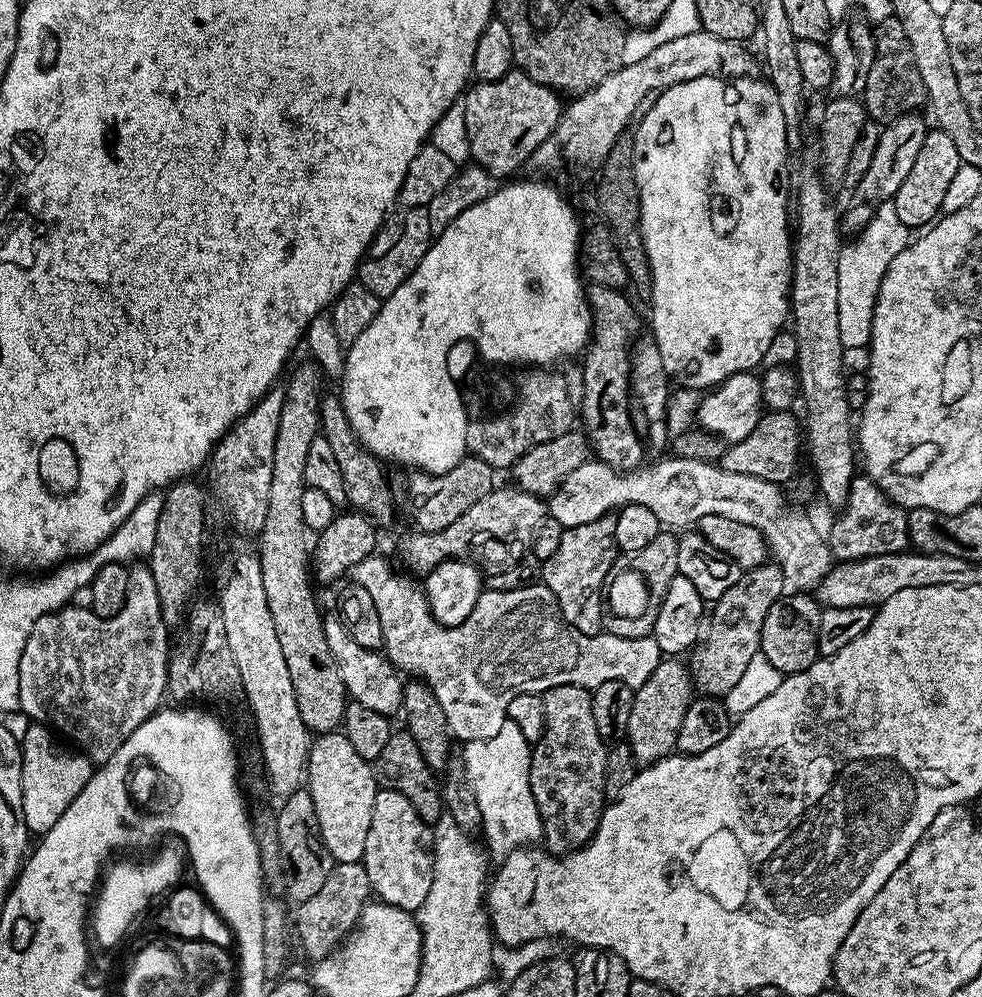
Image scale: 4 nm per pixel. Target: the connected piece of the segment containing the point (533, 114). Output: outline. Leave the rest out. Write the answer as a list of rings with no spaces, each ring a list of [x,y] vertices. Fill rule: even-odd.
[[[513,70],[511,72],[507,72],[507,74],[503,76],[500,80],[480,82],[477,83],[475,86],[477,88],[469,87],[467,89],[466,95],[463,97],[462,100],[464,106],[464,117],[466,118],[466,134],[468,135],[470,150],[472,151],[471,159],[475,161],[475,163],[479,164],[481,168],[485,168],[485,170],[488,171],[488,173],[490,173],[494,178],[500,178],[500,176],[508,175],[508,177],[511,177],[513,174],[516,174],[511,174],[511,172],[518,171],[519,168],[523,166],[523,164],[527,165],[532,159],[534,150],[538,150],[538,146],[542,146],[542,142],[546,142],[546,138],[550,138],[550,134],[558,126],[558,122],[560,121],[562,115],[562,103],[560,104],[559,98],[556,97],[550,89],[548,89],[551,87],[549,87],[547,83],[535,80],[534,78],[530,78],[528,75],[525,74],[523,70]]]

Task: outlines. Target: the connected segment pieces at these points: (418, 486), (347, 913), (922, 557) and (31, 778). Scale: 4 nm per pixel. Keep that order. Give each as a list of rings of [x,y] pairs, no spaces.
[[[465,455],[464,459],[454,466],[454,470],[446,470],[446,474],[430,475],[419,470],[411,473],[412,481],[406,484],[406,494],[418,500],[418,509],[412,514],[412,520],[421,532],[445,530],[450,523],[457,521],[470,508],[490,494],[497,483],[497,473],[482,458]]]
[[[333,863],[330,878],[326,878],[322,890],[318,890],[314,898],[299,901],[297,908],[300,909],[297,912],[295,909],[294,912],[294,932],[295,935],[296,932],[300,935],[300,944],[304,947],[305,954],[312,956],[313,961],[318,961],[338,948],[341,940],[355,928],[364,905],[369,903],[371,892],[370,878],[363,863]]]
[[[905,550],[833,565],[815,588],[814,596],[823,607],[827,608],[877,608],[891,595],[919,586],[936,586],[936,557],[928,553]]]
[[[32,722],[27,726],[29,728],[25,730],[24,736],[22,732],[22,763],[20,765],[22,814],[29,833],[39,838],[45,836],[50,826],[54,826],[54,822],[62,818],[62,814],[66,814],[66,806],[70,806],[70,802],[74,802],[74,798],[82,794],[82,786],[90,782],[94,764],[83,752],[73,750],[67,743],[57,739],[43,723]]]

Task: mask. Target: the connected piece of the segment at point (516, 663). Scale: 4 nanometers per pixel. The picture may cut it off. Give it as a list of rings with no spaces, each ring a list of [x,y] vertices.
[[[377,550],[373,552],[370,558],[366,558],[363,562],[353,565],[350,570],[351,581],[357,587],[366,590],[366,592],[370,594],[370,598],[374,598],[374,606],[378,606],[378,618],[382,621],[382,638],[384,639],[382,652],[384,656],[386,656],[393,667],[399,669],[401,673],[407,674],[407,672],[412,672],[408,674],[416,678],[422,678],[423,681],[428,684],[430,690],[432,690],[435,697],[438,698],[443,713],[446,714],[448,731],[457,741],[458,739],[460,739],[460,742],[467,742],[470,740],[494,738],[494,734],[498,734],[498,730],[502,730],[502,726],[504,725],[502,713],[507,709],[510,698],[514,698],[520,692],[543,694],[549,692],[554,686],[566,686],[567,684],[582,686],[583,688],[591,690],[602,686],[602,682],[610,682],[611,680],[626,682],[626,686],[630,686],[635,690],[642,686],[642,682],[646,682],[646,678],[650,678],[650,674],[654,674],[654,670],[660,665],[662,653],[658,642],[652,636],[622,638],[621,636],[615,636],[606,631],[601,631],[597,633],[596,636],[587,636],[572,628],[560,613],[558,600],[543,582],[528,584],[525,588],[496,588],[493,592],[491,592],[491,590],[485,590],[475,597],[476,605],[469,610],[468,617],[466,617],[461,624],[456,624],[453,628],[443,628],[443,626],[439,624],[441,621],[430,614],[430,610],[428,609],[429,597],[426,595],[423,587],[421,587],[419,583],[411,584],[404,576],[396,576],[395,570],[392,569],[391,562],[383,556],[382,552],[383,551]]]

